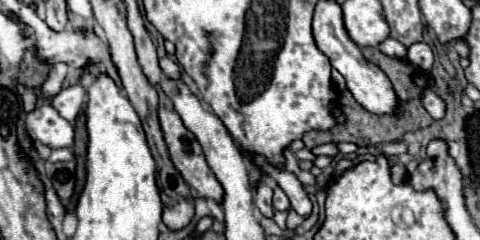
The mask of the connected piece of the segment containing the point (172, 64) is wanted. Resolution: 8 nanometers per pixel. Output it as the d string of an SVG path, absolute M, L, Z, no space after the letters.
M165 56L165 58L161 58L159 60L159 66L161 66L161 70L163 70L163 74L167 76L167 78L181 78L181 68L179 68L179 64L173 60L173 58L169 58L169 56Z

